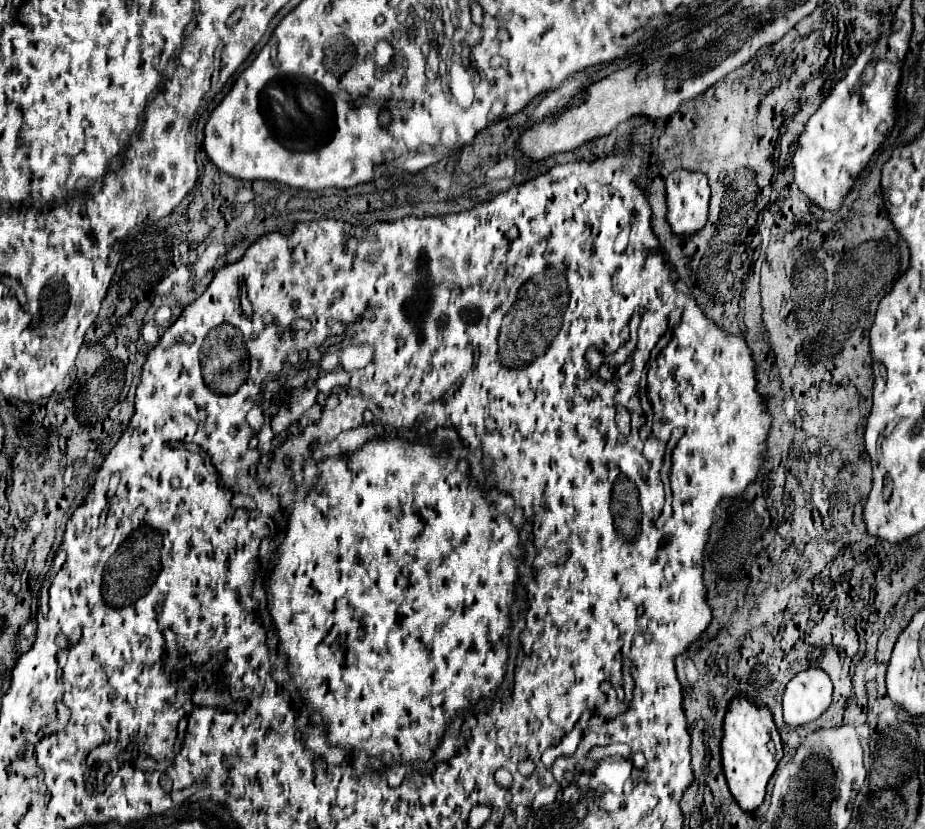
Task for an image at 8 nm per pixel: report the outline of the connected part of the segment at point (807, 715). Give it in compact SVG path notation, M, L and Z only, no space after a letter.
M806 669L794 675L784 691L784 721L788 727L804 727L816 721L832 703L832 683L822 669Z

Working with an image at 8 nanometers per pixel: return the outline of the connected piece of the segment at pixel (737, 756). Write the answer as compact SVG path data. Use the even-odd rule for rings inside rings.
M734 699L724 719L722 739L722 769L728 781L728 789L744 813L754 813L766 795L766 785L774 775L782 759L782 743L778 729L768 709L756 709L746 699ZM774 741L774 749L768 743Z

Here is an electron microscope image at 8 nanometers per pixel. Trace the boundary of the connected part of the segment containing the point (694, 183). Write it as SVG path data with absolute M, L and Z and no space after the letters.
M678 169L666 179L668 223L676 235L690 235L706 225L710 187L702 173Z

